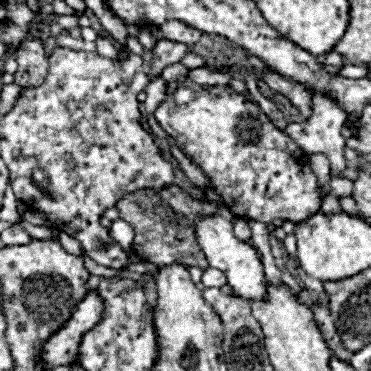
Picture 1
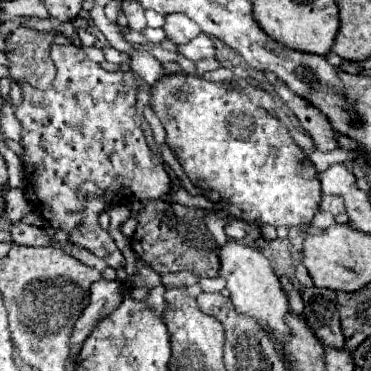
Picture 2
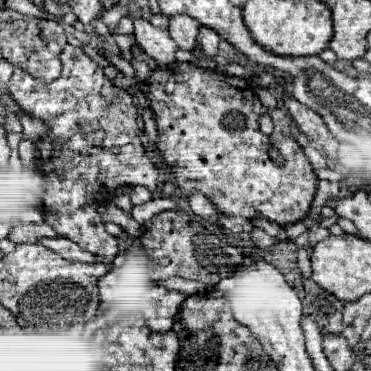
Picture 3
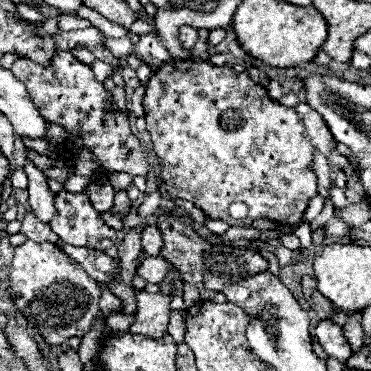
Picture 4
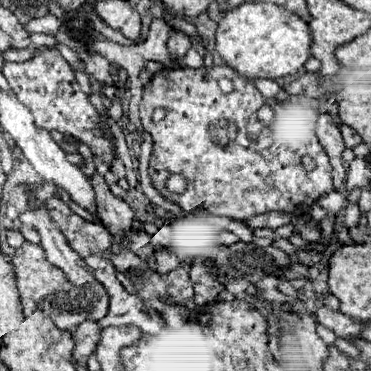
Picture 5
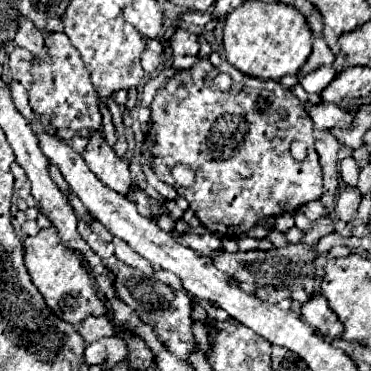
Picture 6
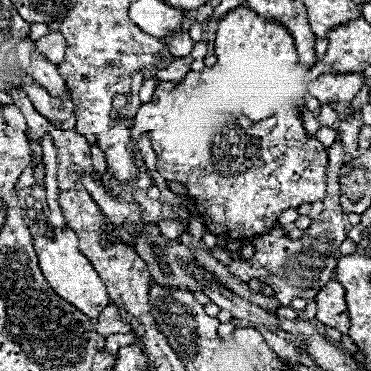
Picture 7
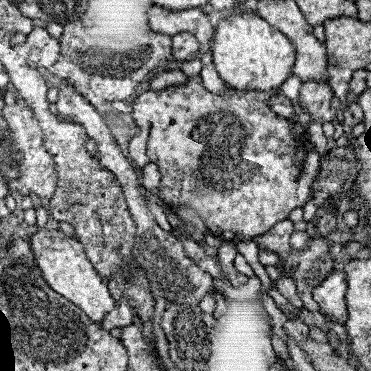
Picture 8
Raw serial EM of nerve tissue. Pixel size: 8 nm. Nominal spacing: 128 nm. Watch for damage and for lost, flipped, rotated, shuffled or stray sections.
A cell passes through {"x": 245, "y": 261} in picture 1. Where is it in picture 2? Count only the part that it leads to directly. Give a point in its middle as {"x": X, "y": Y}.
{"x": 255, "y": 289}

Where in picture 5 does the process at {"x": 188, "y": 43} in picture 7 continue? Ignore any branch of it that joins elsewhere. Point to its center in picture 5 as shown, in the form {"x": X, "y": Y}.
{"x": 179, "y": 44}

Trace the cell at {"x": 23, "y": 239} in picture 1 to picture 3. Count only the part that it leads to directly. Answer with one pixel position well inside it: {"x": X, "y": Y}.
{"x": 72, "y": 252}

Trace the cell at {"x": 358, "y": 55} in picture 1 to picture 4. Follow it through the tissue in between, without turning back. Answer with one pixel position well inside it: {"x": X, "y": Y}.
{"x": 347, "y": 19}

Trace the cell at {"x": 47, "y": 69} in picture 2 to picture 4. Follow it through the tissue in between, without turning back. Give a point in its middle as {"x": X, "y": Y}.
{"x": 9, "y": 34}

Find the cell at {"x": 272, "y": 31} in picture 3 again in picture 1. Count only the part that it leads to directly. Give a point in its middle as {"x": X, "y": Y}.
{"x": 311, "y": 10}

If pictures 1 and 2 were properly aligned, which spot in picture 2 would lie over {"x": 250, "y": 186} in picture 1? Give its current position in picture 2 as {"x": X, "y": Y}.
{"x": 250, "y": 186}

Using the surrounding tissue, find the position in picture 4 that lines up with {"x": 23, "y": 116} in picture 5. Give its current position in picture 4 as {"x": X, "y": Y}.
{"x": 31, "y": 110}

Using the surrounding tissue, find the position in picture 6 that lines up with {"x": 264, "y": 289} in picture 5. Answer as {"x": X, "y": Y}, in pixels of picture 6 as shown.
{"x": 256, "y": 295}

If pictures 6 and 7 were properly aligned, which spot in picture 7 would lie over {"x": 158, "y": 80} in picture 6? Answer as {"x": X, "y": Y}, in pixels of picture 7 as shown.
{"x": 148, "y": 79}

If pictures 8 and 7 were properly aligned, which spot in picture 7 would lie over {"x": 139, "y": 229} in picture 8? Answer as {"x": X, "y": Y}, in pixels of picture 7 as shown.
{"x": 139, "y": 226}

